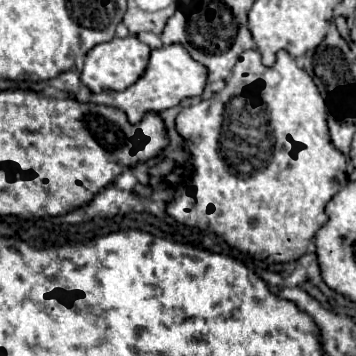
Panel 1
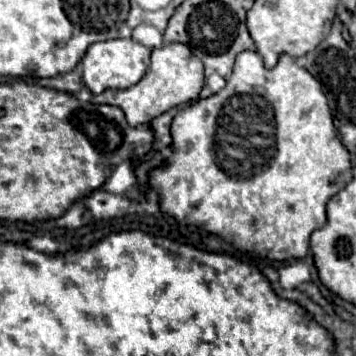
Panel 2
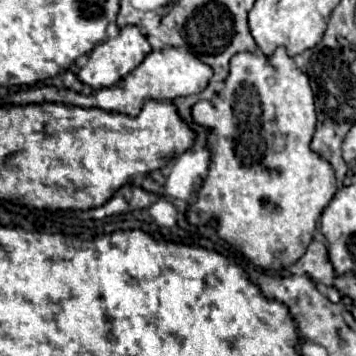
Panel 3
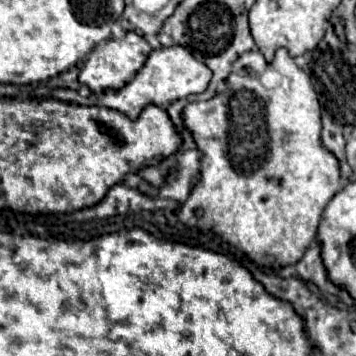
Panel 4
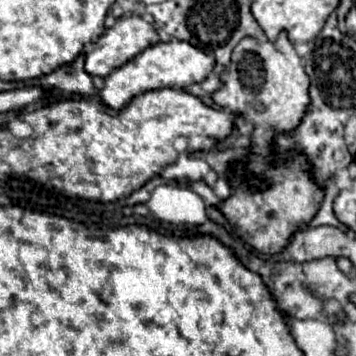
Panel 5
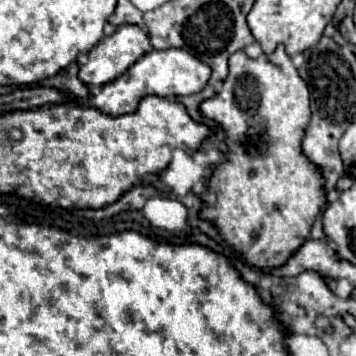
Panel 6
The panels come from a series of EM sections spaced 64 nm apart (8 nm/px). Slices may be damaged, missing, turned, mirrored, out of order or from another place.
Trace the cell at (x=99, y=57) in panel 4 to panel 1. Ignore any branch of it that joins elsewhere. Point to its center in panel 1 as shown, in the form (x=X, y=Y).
(x=117, y=65)

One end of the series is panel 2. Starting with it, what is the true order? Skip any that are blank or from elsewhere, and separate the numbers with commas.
2, 1, 4, 3, 6, 5

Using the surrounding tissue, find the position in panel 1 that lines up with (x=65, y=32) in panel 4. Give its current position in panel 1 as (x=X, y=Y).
(x=65, y=32)

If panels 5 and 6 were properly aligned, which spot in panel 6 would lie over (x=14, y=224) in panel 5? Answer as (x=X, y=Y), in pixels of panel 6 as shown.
(x=5, y=228)

